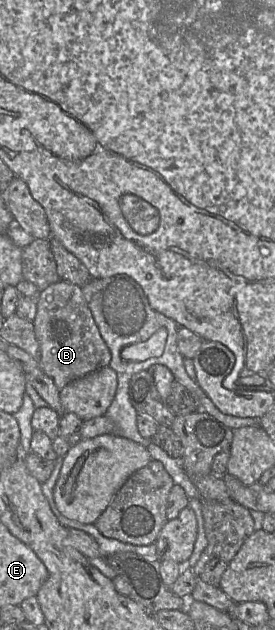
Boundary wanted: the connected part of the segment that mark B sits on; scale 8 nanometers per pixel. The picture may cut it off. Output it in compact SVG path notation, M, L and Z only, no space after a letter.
M60 280L40 292L33 320L40 345L40 368L59 390L70 382L109 365L111 353L102 338L82 288Z

